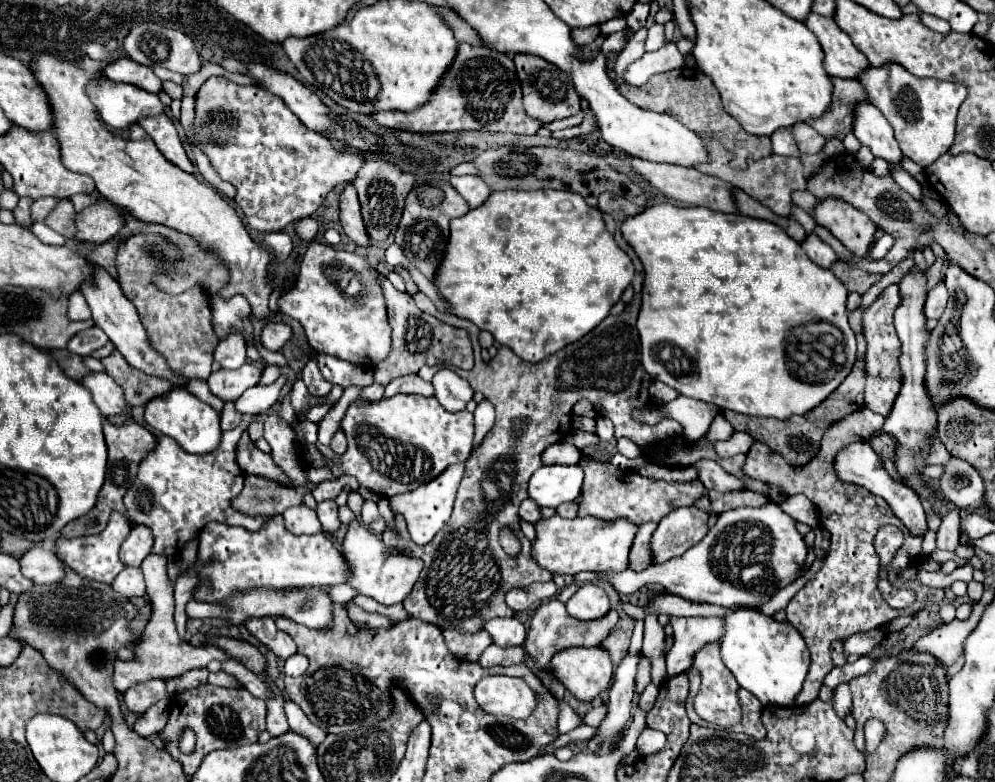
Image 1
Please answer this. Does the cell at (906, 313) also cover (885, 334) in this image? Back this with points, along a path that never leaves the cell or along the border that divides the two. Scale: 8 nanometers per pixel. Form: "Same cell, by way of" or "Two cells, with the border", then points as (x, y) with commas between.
Two cells, with the border (889, 414), (898, 396), (902, 380), (901, 367), (898, 363), (901, 341), (898, 339), (894, 327), (894, 313), (899, 303), (898, 286), (896, 283)

